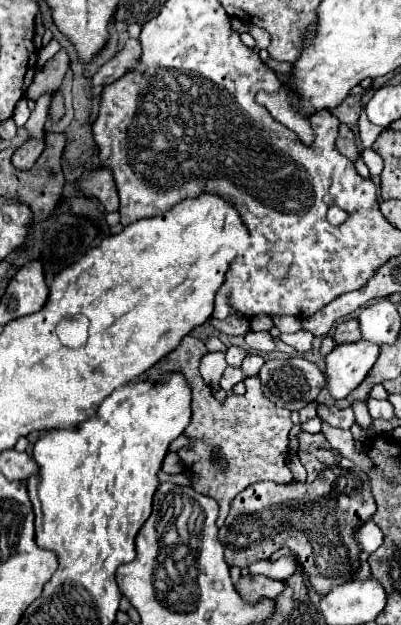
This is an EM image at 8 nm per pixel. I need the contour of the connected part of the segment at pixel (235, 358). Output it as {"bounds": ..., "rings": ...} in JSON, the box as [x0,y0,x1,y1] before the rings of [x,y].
{"bounds":[227,347,247,367],"rings":[[[229,347],[227,349],[227,363],[231,367],[241,367],[245,357],[247,357],[247,351],[243,347]]]}

